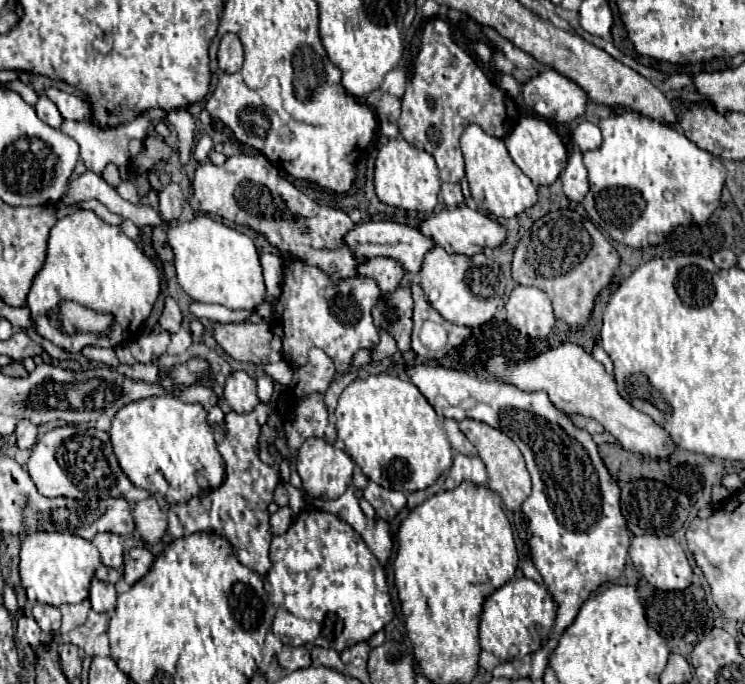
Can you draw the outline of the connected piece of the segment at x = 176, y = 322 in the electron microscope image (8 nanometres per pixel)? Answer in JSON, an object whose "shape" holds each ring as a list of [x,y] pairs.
{"shape":[[[166,297],[166,305],[160,317],[160,325],[162,329],[166,329],[168,333],[176,333],[180,329],[182,323],[182,315],[180,315],[180,307],[172,297]]]}

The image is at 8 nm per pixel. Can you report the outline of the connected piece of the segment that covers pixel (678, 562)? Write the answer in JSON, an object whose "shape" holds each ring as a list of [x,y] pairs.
{"shape":[[[650,533],[638,535],[632,539],[628,553],[630,553],[630,559],[634,563],[634,569],[656,589],[682,591],[692,583],[692,567],[686,559],[686,553],[680,547],[680,543],[670,535],[662,535],[662,537],[650,535]]]}

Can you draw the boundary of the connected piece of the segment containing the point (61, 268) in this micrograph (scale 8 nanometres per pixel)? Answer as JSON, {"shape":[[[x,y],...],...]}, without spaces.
{"shape":[[[78,209],[56,221],[50,229],[48,253],[42,269],[32,281],[28,293],[28,307],[32,309],[32,319],[36,321],[36,331],[52,341],[56,347],[76,355],[88,345],[88,333],[66,335],[53,327],[48,315],[50,309],[70,299],[96,313],[108,313],[114,317],[108,335],[96,337],[96,345],[104,347],[104,337],[108,337],[108,347],[118,345],[126,339],[138,337],[142,323],[150,317],[152,305],[160,295],[160,271],[158,267],[138,249],[138,245],[116,225],[104,223],[94,211]]]}

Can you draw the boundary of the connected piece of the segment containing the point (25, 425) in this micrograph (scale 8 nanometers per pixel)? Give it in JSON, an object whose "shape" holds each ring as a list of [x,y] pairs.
{"shape":[[[20,421],[18,423],[18,427],[16,427],[16,437],[18,437],[18,447],[22,447],[22,449],[28,449],[28,447],[32,447],[34,443],[36,443],[36,433],[38,433],[38,429],[36,429],[36,425],[32,423],[32,421]]]}

